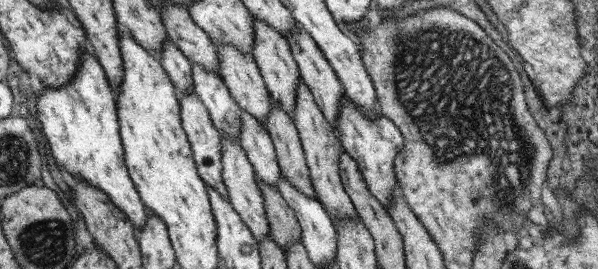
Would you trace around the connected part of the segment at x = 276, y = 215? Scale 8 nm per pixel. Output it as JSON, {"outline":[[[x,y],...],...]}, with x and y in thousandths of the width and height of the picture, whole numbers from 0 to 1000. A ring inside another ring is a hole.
{"outline":[[[428,643],[426,669],[440,732],[443,796],[450,822],[450,866],[478,933],[482,907],[503,888],[503,844],[492,781],[480,758],[467,706],[441,680]]]}

